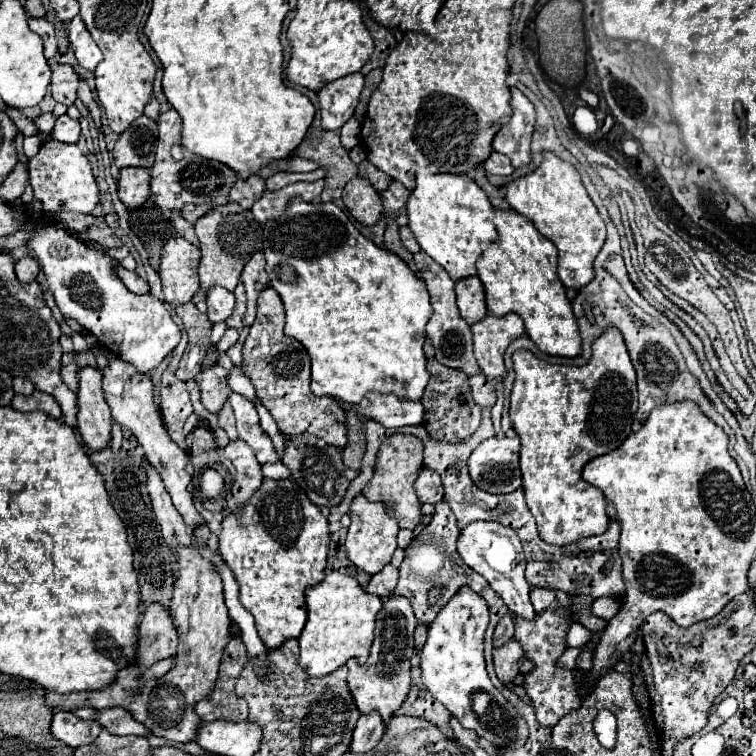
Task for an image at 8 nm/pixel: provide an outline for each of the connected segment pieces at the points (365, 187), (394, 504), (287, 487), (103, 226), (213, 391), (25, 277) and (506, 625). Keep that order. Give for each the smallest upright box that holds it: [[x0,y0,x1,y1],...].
[[343,177,383,225],[363,433,423,529],[219,479,327,649],[87,221,123,247],[195,365,231,413],[15,257,39,283],[493,615,515,647]]

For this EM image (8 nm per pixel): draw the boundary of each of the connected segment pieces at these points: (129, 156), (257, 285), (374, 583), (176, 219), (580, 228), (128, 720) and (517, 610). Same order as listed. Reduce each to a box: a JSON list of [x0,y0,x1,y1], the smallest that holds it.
[[113,115,155,169],[241,251,267,325],[365,565,399,597],[171,211,199,245],[505,153,605,289],[97,707,151,737],[457,521,535,621]]

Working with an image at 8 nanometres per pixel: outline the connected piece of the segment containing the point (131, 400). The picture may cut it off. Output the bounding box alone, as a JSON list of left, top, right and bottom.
[103,355,205,529]

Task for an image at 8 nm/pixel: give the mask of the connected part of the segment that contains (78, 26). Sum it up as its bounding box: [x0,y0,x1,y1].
[69,15,103,71]

